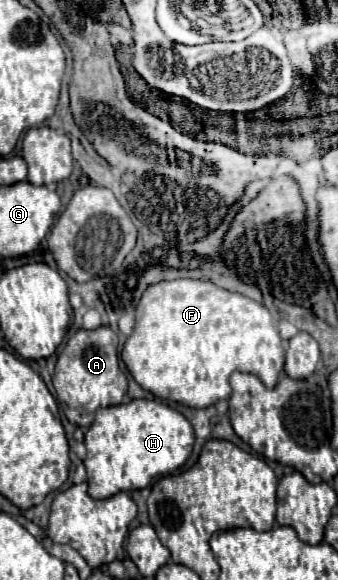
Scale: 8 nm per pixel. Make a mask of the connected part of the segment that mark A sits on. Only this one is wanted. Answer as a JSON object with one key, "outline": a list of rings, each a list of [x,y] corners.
{"outline":[[[109,327],[97,329],[79,329],[59,353],[55,371],[53,371],[53,387],[57,393],[57,401],[67,419],[79,427],[89,427],[93,423],[93,415],[97,407],[109,407],[123,401],[127,393],[127,377],[119,369],[117,357],[117,333]]]}

